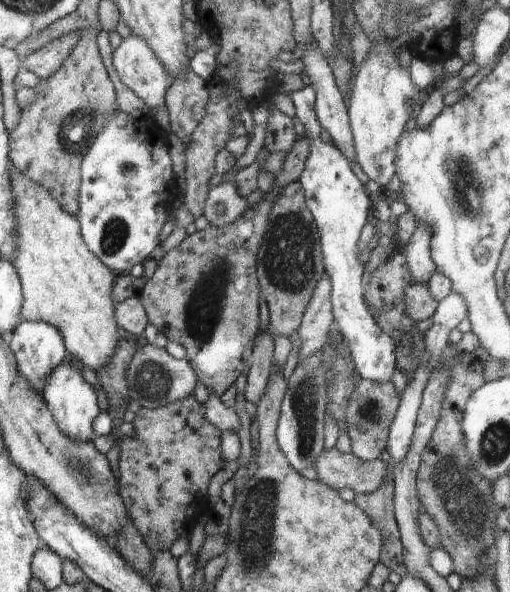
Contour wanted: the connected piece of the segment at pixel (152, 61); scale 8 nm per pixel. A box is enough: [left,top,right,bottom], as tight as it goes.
[112,33,168,111]

